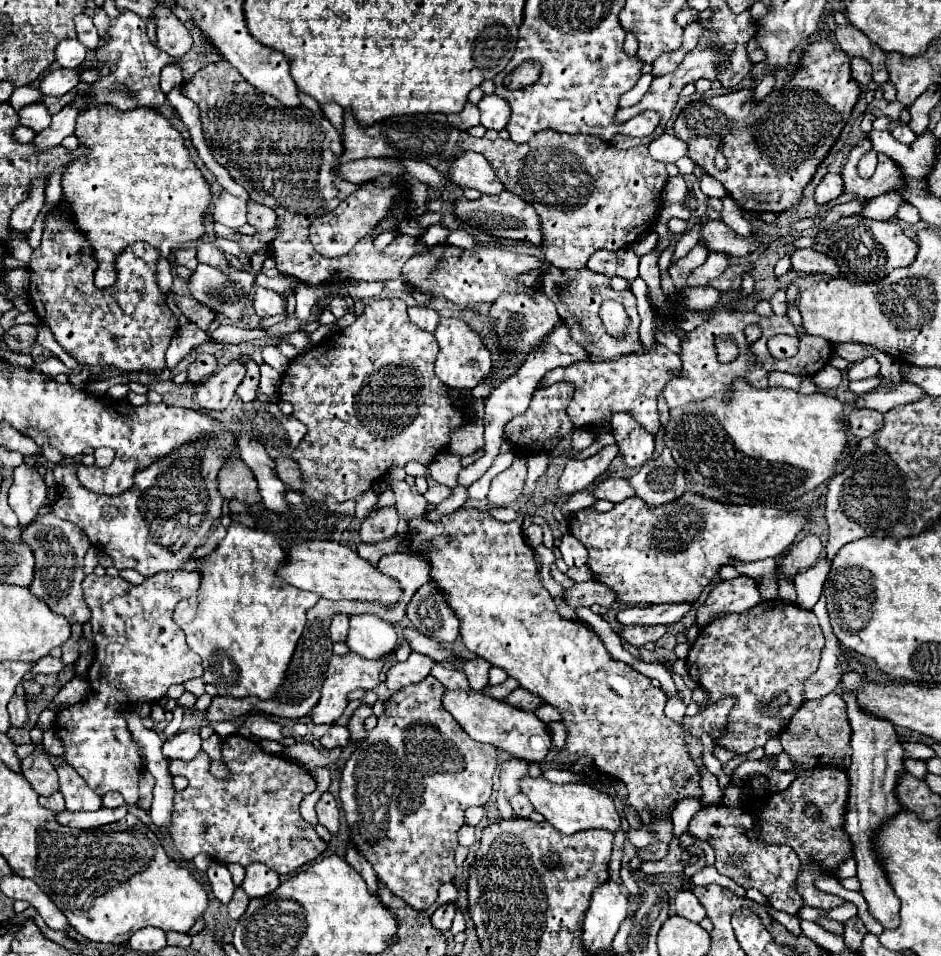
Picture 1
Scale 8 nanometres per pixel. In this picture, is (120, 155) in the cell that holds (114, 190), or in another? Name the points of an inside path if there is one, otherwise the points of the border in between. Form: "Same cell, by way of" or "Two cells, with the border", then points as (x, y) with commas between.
Same cell, by way of (109, 172)

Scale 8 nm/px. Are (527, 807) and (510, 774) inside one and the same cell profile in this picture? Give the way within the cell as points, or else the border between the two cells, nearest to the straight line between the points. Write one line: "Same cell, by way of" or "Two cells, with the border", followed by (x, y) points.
Two cells, with the border (520, 819), (520, 816), (515, 814), (510, 799), (515, 794), (521, 792)

